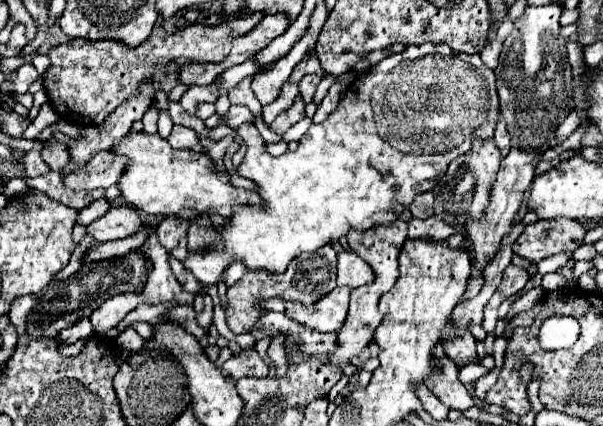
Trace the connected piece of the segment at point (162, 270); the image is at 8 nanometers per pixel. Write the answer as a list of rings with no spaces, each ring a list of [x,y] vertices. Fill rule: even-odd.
[[[153,228],[149,232],[149,238],[147,238],[145,246],[147,246],[147,256],[153,260],[155,268],[151,270],[151,274],[147,278],[147,284],[141,292],[141,302],[151,304],[151,306],[165,304],[165,302],[193,304],[195,294],[185,292],[181,288],[181,284],[177,282],[177,278],[175,278],[175,274],[171,272],[171,266],[169,266],[169,250],[165,250],[157,242],[157,236],[155,236]]]

